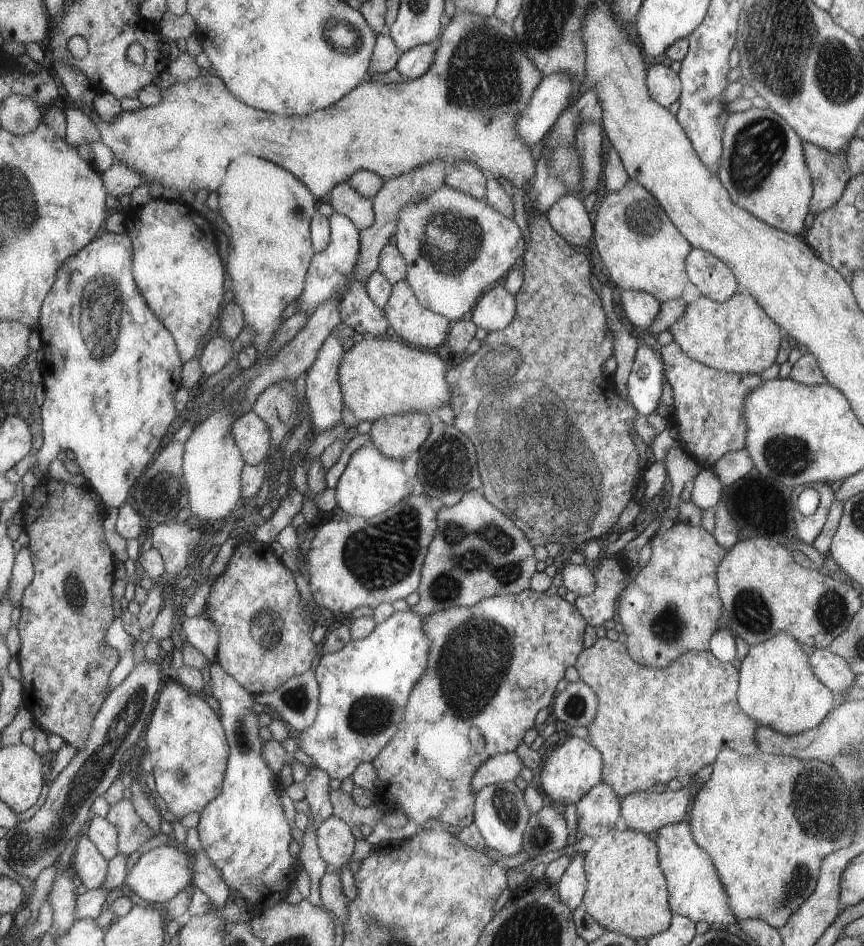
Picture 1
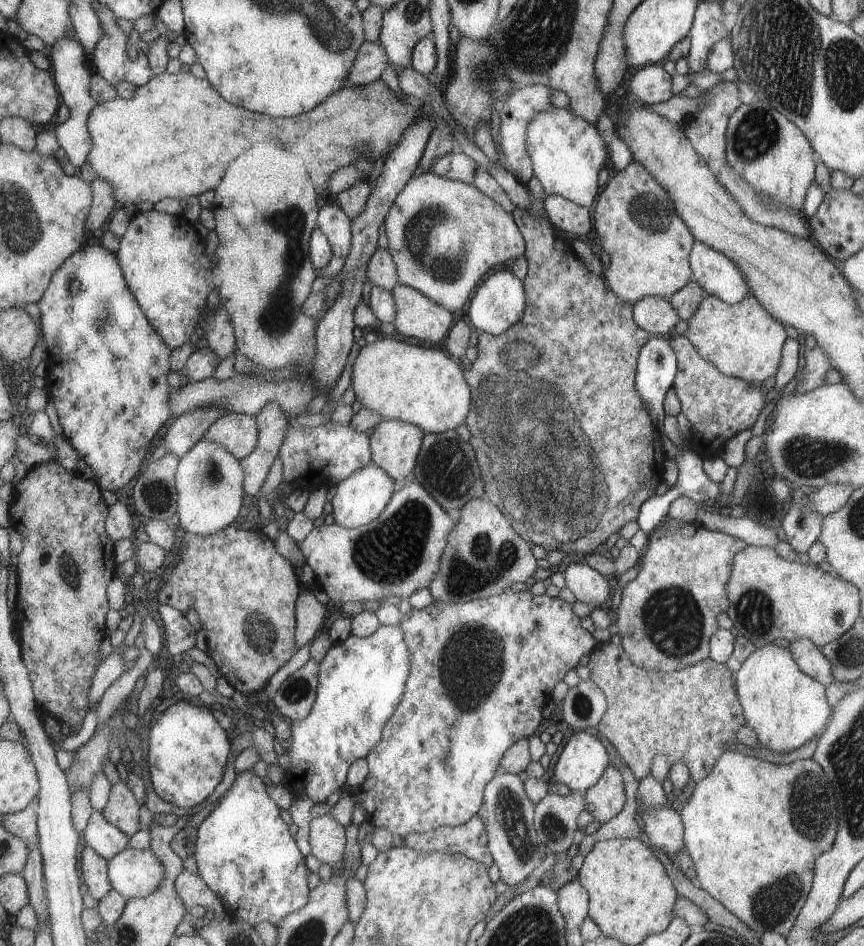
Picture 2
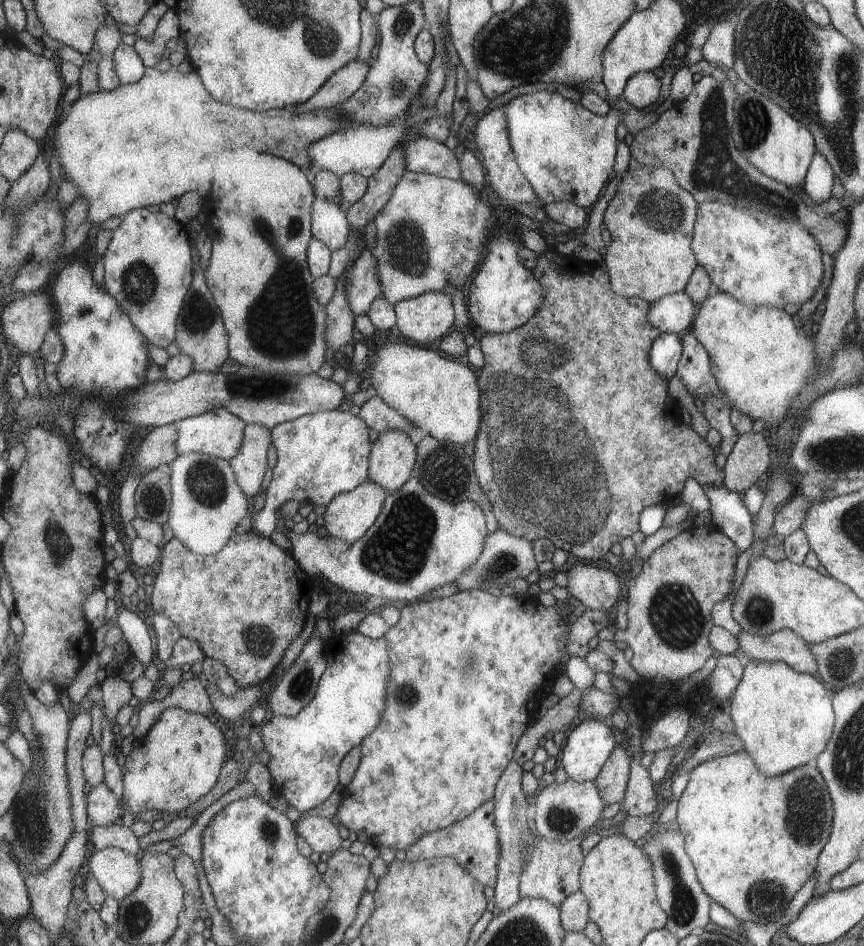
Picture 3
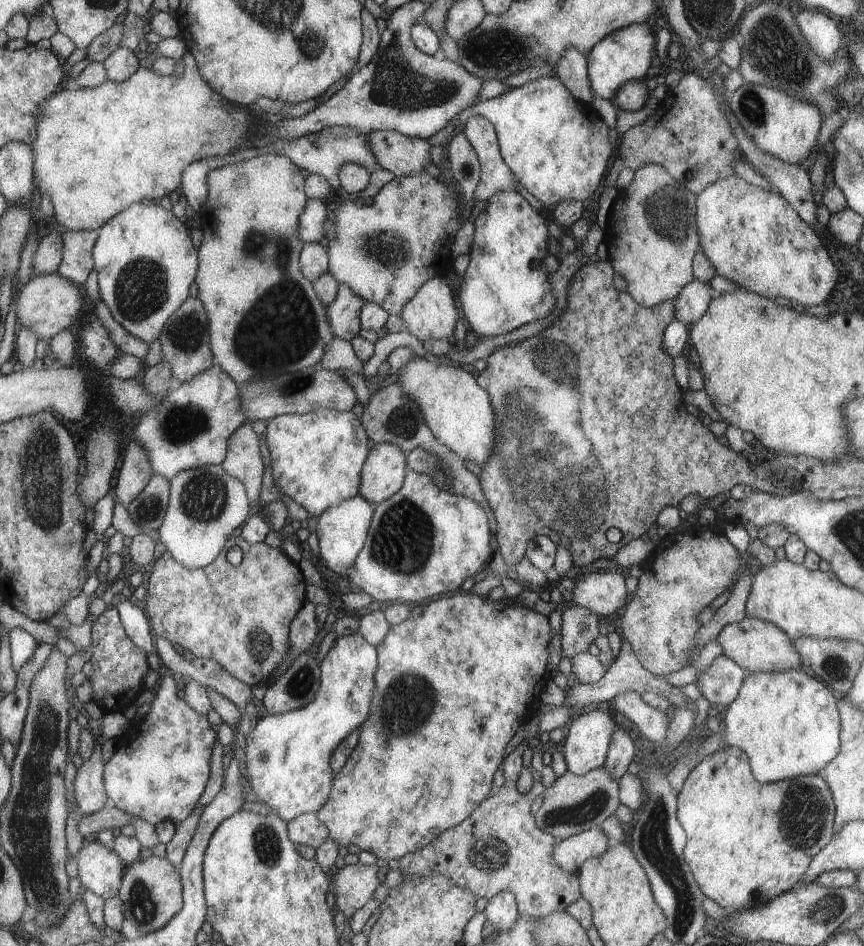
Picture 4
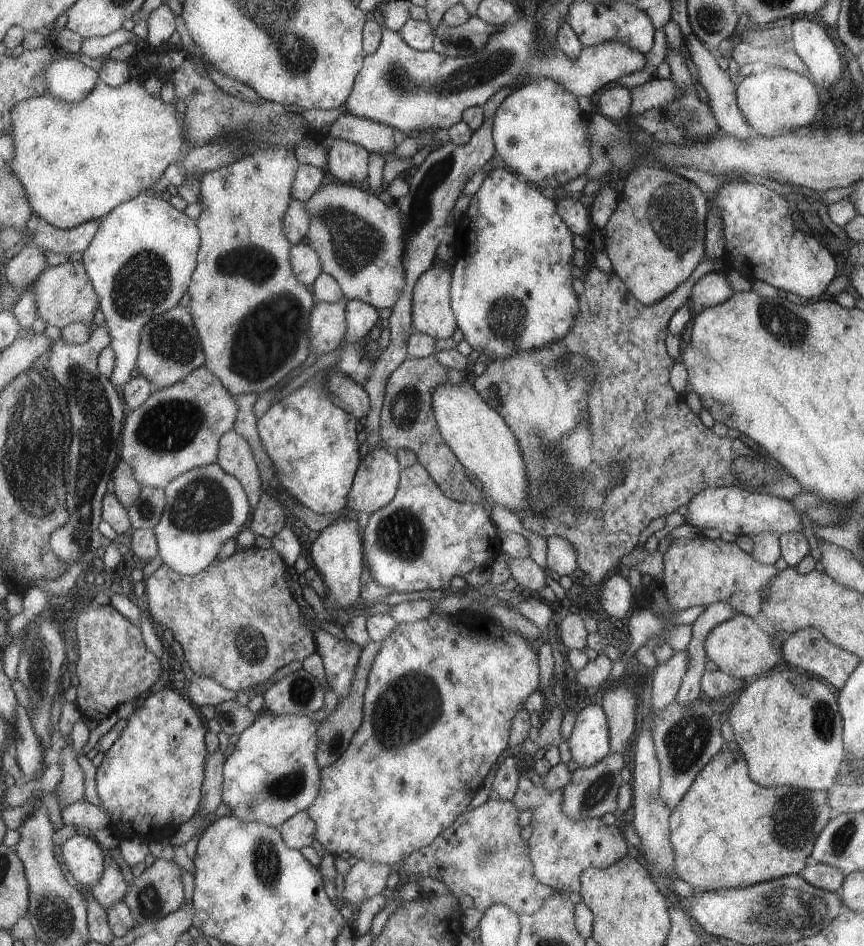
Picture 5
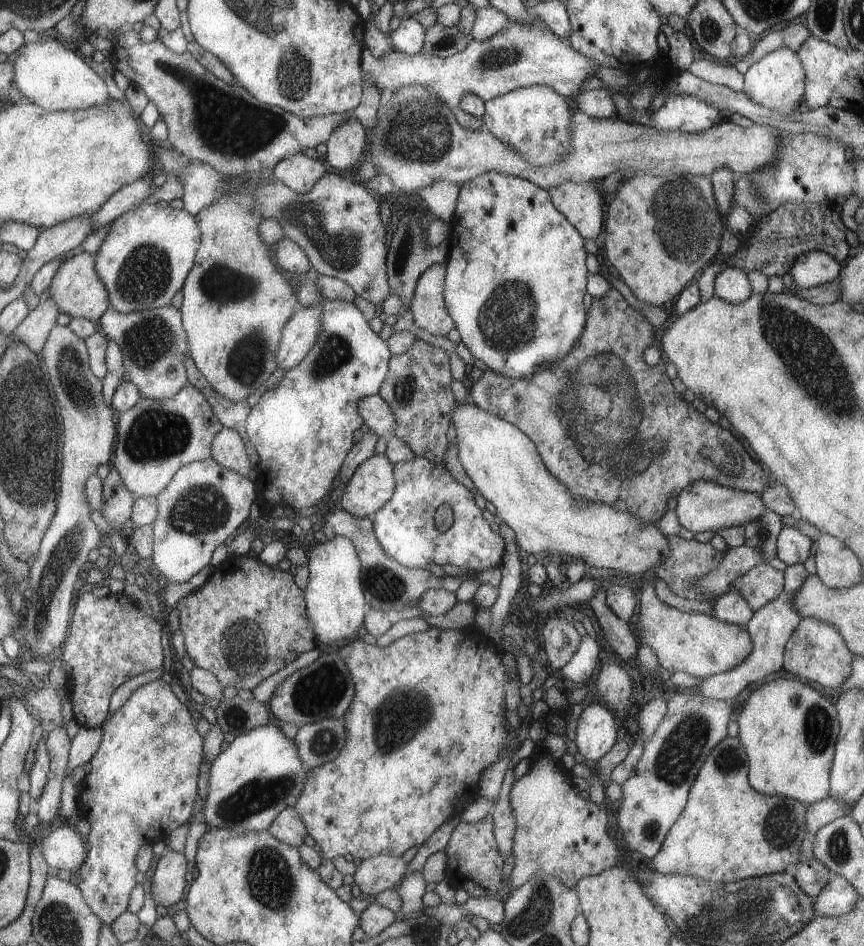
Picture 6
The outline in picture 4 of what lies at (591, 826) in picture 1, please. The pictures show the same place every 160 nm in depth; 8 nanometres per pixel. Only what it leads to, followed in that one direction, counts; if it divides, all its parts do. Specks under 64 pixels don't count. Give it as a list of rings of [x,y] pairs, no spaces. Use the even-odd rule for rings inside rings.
[[[622,728],[615,730],[614,734],[611,734],[610,751],[602,765],[605,766],[605,772],[613,780],[619,781],[619,778],[627,773],[633,754],[635,754],[635,748],[633,748],[633,742],[629,740],[629,734],[625,734]]]

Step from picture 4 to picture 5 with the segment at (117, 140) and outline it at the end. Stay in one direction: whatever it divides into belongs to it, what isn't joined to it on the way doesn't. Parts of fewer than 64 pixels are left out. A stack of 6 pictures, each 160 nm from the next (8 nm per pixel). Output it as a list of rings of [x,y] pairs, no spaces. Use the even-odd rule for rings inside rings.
[[[130,79],[119,87],[108,86],[104,81],[99,82],[86,98],[75,103],[64,102],[62,99],[54,98],[49,94],[27,99],[19,102],[14,107],[12,119],[14,120],[14,132],[12,136],[16,145],[16,158],[12,167],[18,175],[19,181],[26,188],[26,194],[30,198],[30,204],[34,208],[34,212],[39,218],[43,218],[46,223],[50,223],[59,229],[73,229],[94,219],[103,219],[113,212],[117,206],[122,205],[126,201],[131,201],[141,193],[146,192],[147,189],[161,178],[167,167],[177,162],[177,160],[181,160],[181,156],[179,156],[181,148],[187,144],[182,126],[184,120],[181,119],[181,112],[177,110],[175,102],[164,104],[160,100],[160,96],[148,95],[141,82],[133,79]]]

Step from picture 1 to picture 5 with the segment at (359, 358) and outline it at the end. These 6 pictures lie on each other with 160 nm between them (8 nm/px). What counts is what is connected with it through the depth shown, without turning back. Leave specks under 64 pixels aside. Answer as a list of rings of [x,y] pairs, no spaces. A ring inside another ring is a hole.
[[[441,384],[431,396],[439,434],[456,458],[481,481],[483,493],[495,505],[511,513],[526,509],[528,504],[526,470],[514,432],[493,407],[489,406],[471,384]]]

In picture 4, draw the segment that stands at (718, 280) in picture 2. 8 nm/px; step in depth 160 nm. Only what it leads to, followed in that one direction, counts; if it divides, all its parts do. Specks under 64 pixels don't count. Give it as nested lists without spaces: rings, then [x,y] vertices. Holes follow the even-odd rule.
[[[736,175],[715,180],[699,192],[696,222],[699,246],[715,273],[758,296],[785,299],[801,307],[815,306],[823,303],[837,282],[837,270],[831,264],[825,246],[807,223],[795,214],[794,208],[781,195],[761,190]]]

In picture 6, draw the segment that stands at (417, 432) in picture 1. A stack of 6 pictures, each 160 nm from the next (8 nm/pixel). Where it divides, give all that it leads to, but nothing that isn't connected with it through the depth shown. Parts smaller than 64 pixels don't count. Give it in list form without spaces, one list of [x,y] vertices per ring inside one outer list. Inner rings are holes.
[[[375,454],[361,462],[346,482],[336,502],[354,518],[371,518],[394,495],[395,478],[385,454]]]

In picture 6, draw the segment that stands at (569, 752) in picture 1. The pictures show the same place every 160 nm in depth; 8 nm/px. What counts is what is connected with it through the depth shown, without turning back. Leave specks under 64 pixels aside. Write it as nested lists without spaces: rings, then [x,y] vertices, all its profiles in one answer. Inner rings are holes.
[[[586,702],[575,728],[575,747],[589,762],[599,761],[610,751],[617,736],[613,714],[607,708]]]

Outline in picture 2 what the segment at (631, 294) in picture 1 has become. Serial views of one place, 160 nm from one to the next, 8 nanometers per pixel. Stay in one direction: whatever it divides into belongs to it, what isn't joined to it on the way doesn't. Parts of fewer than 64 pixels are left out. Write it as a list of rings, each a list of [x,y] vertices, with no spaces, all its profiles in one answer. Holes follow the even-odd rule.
[[[652,295],[633,303],[634,320],[642,330],[655,337],[668,338],[671,328],[679,322],[677,310],[667,298]]]

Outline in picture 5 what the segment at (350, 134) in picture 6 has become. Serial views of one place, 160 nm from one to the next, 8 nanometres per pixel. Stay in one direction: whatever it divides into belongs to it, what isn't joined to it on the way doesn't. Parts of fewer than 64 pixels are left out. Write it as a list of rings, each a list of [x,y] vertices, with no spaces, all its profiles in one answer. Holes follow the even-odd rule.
[[[337,139],[327,150],[326,167],[337,182],[362,182],[366,178],[368,156],[361,146]]]

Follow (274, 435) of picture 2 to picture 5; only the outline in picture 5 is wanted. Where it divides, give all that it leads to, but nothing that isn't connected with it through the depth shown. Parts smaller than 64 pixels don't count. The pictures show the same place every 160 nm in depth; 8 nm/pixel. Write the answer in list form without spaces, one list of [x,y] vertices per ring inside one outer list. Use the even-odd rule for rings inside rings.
[[[229,430],[219,438],[216,464],[242,484],[250,506],[256,506],[263,487],[249,444],[241,435]]]

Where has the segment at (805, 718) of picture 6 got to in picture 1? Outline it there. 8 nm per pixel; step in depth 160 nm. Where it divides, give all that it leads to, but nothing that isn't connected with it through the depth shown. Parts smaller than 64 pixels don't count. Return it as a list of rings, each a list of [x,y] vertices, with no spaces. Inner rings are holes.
[[[785,631],[750,646],[740,660],[739,670],[739,706],[759,725],[792,735],[817,726],[833,709],[833,694],[815,676],[797,640]]]

